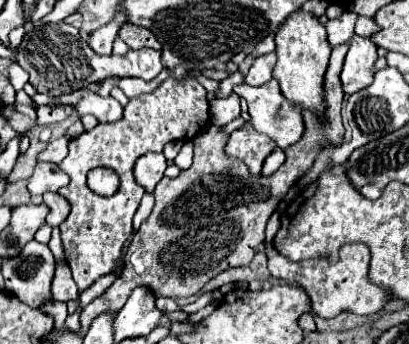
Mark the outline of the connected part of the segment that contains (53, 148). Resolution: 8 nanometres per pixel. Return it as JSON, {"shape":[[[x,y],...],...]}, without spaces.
{"shape":[[[60,137],[60,139],[54,139],[48,143],[48,147],[38,155],[38,161],[54,161],[54,163],[60,163],[64,157],[66,157],[66,151],[68,151],[68,137]]]}

